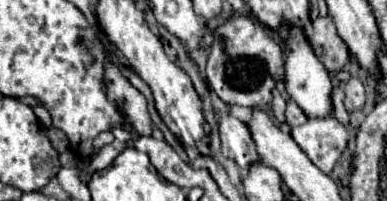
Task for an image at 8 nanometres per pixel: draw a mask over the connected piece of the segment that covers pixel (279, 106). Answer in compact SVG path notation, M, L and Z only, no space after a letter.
M274 90L274 102L272 102L274 118L276 118L276 122L278 122L284 130L288 130L288 132L290 132L290 126L288 126L288 122L286 122L284 110L286 110L286 102L284 102L284 98L280 96L280 92L278 92L278 90Z

